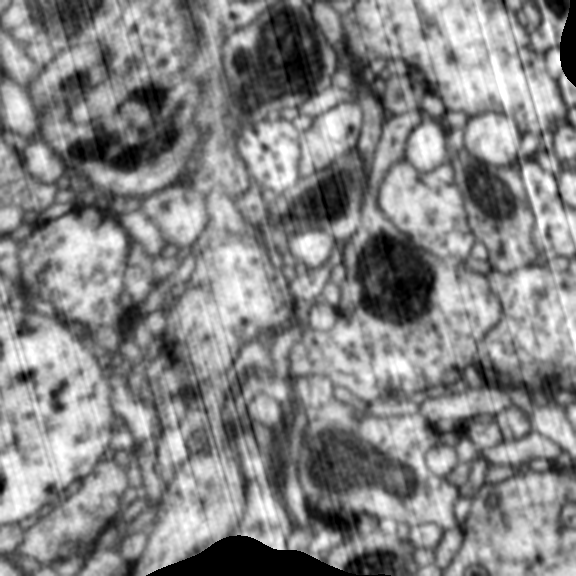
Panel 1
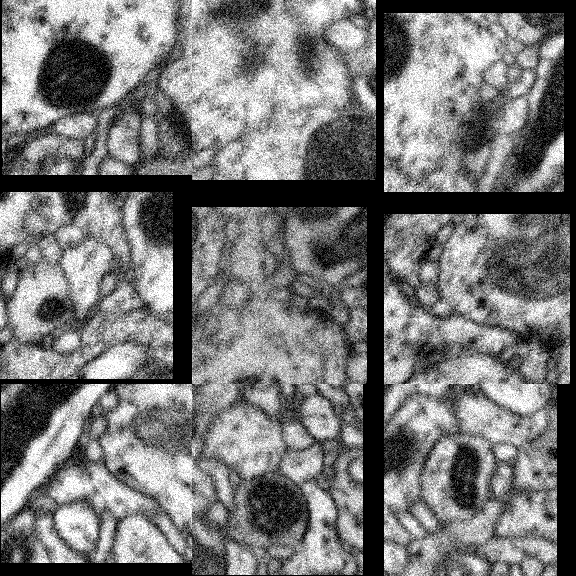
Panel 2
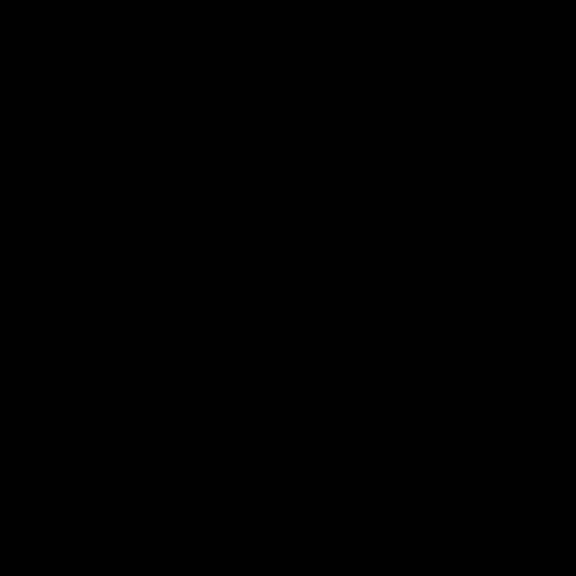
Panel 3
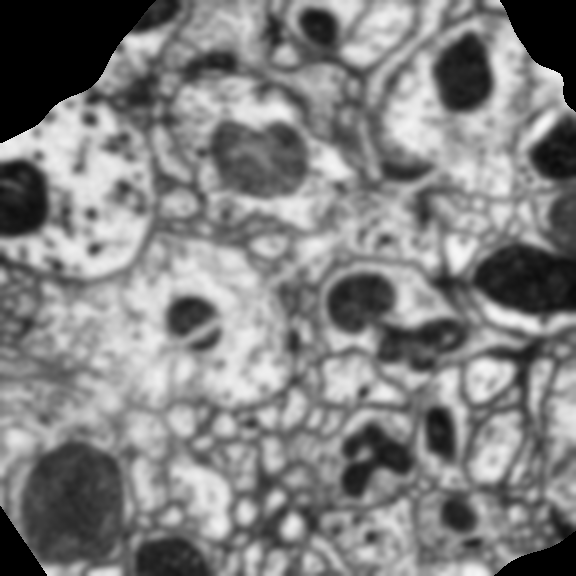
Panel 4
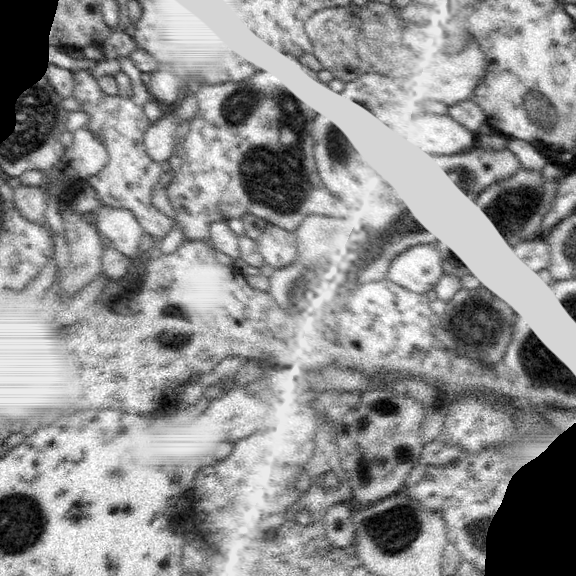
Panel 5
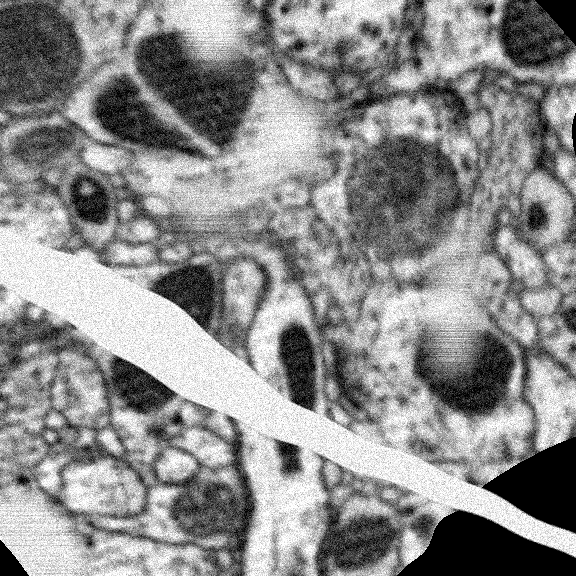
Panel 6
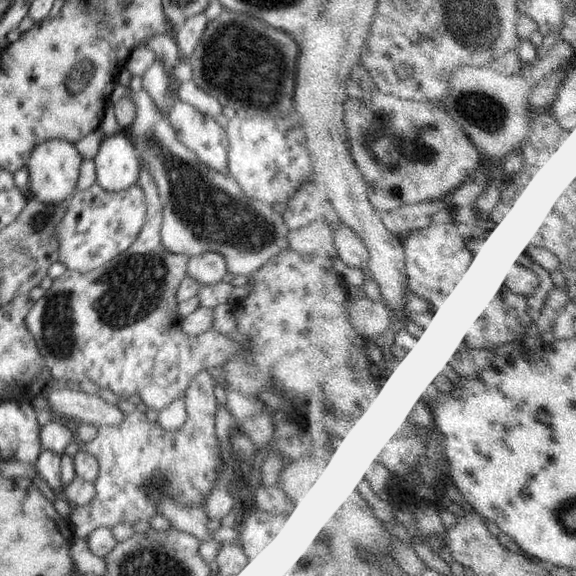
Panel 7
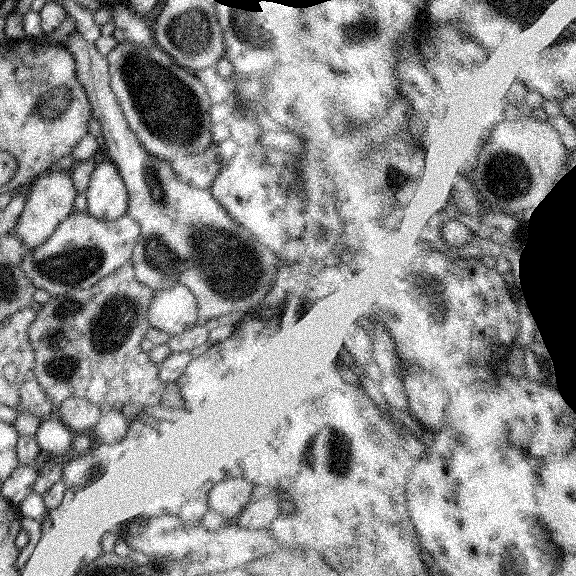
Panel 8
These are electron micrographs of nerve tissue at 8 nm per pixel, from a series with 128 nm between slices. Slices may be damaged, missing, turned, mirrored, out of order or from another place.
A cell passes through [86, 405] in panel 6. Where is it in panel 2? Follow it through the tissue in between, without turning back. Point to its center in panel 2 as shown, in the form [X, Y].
[455, 483]

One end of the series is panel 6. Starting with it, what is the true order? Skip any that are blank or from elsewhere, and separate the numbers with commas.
6, 2, 4, 8, 5, 7, 1

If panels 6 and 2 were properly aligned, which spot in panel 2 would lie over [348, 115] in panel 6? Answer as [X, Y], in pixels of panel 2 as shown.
[530, 342]

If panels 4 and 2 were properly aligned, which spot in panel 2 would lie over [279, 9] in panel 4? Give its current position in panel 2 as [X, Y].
[23, 332]

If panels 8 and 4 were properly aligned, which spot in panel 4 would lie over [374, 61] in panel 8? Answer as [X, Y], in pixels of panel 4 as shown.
[440, 76]

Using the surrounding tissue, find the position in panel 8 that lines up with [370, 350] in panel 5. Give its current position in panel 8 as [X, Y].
[302, 214]

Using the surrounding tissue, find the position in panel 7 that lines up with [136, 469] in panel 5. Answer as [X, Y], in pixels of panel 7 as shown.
[493, 403]

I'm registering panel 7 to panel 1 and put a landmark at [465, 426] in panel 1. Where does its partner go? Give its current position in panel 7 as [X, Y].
[59, 433]

